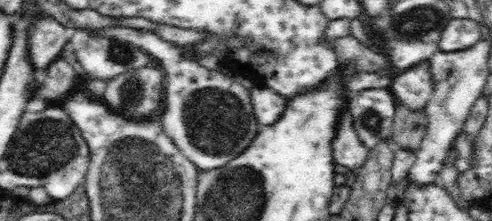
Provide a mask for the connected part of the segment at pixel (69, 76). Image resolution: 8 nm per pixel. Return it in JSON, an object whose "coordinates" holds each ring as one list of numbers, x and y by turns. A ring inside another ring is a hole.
{"coordinates":[[63,58,56,59,45,70,48,81,43,80,38,87,38,96,44,100,61,103,74,92,76,72],[50,73,50,75,48,75]]}

